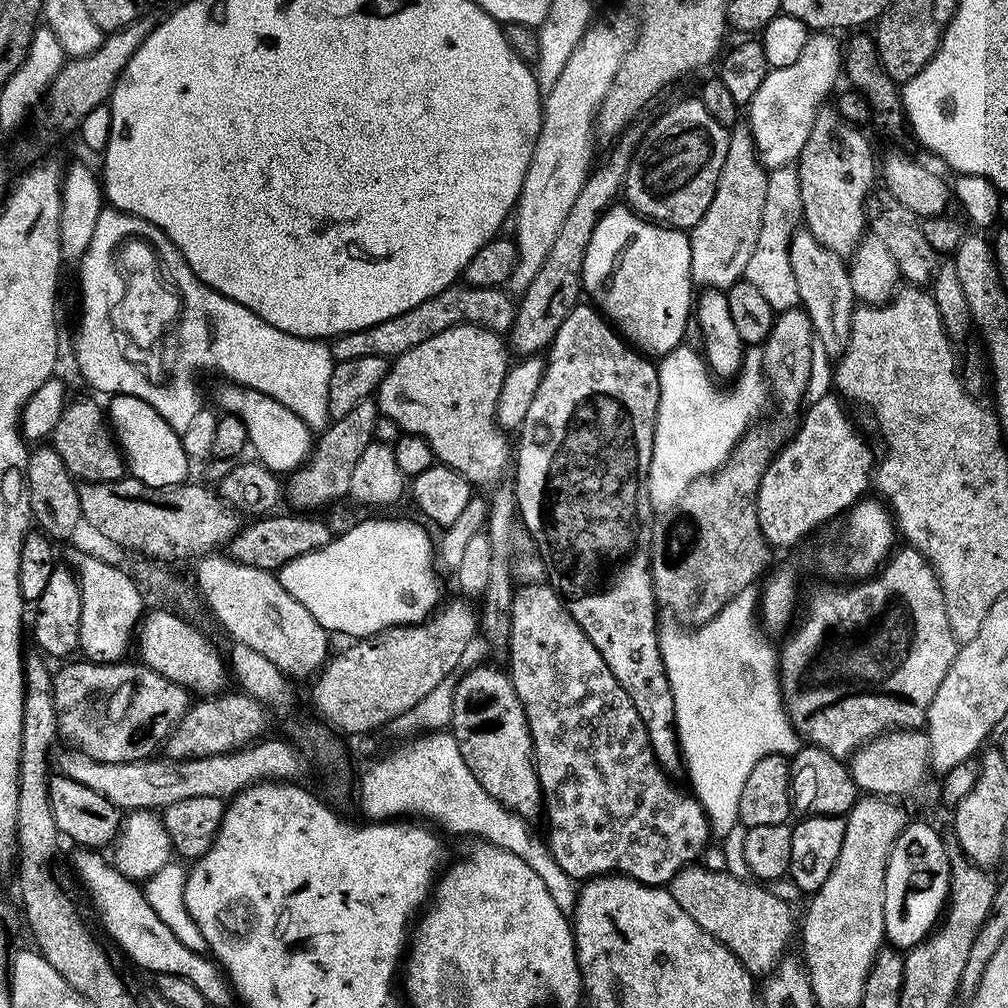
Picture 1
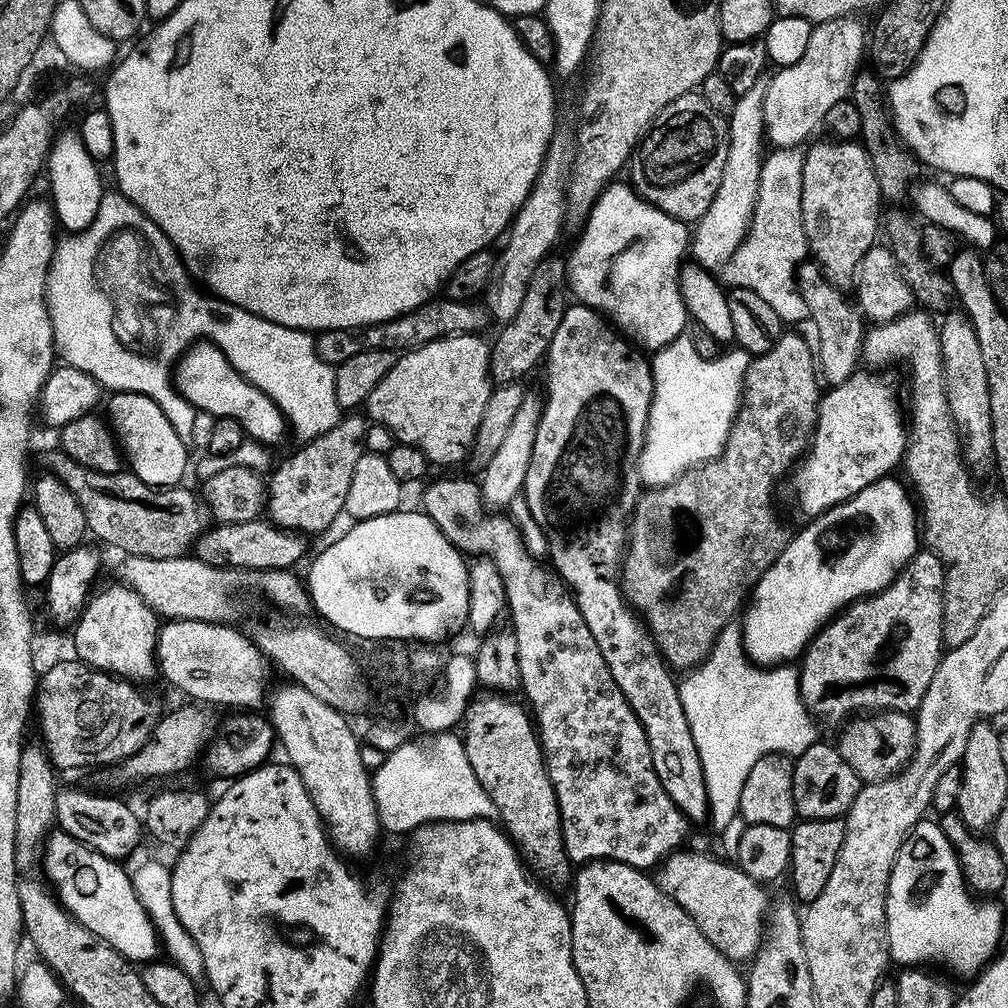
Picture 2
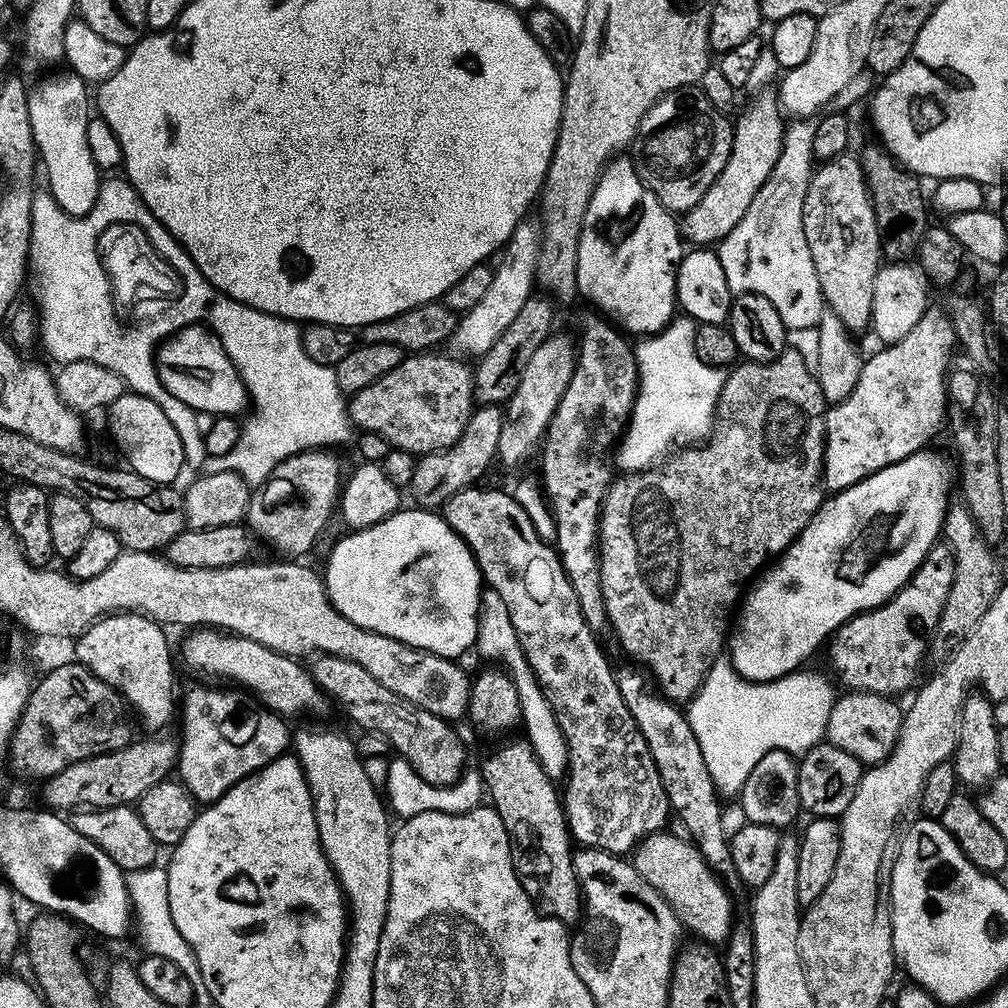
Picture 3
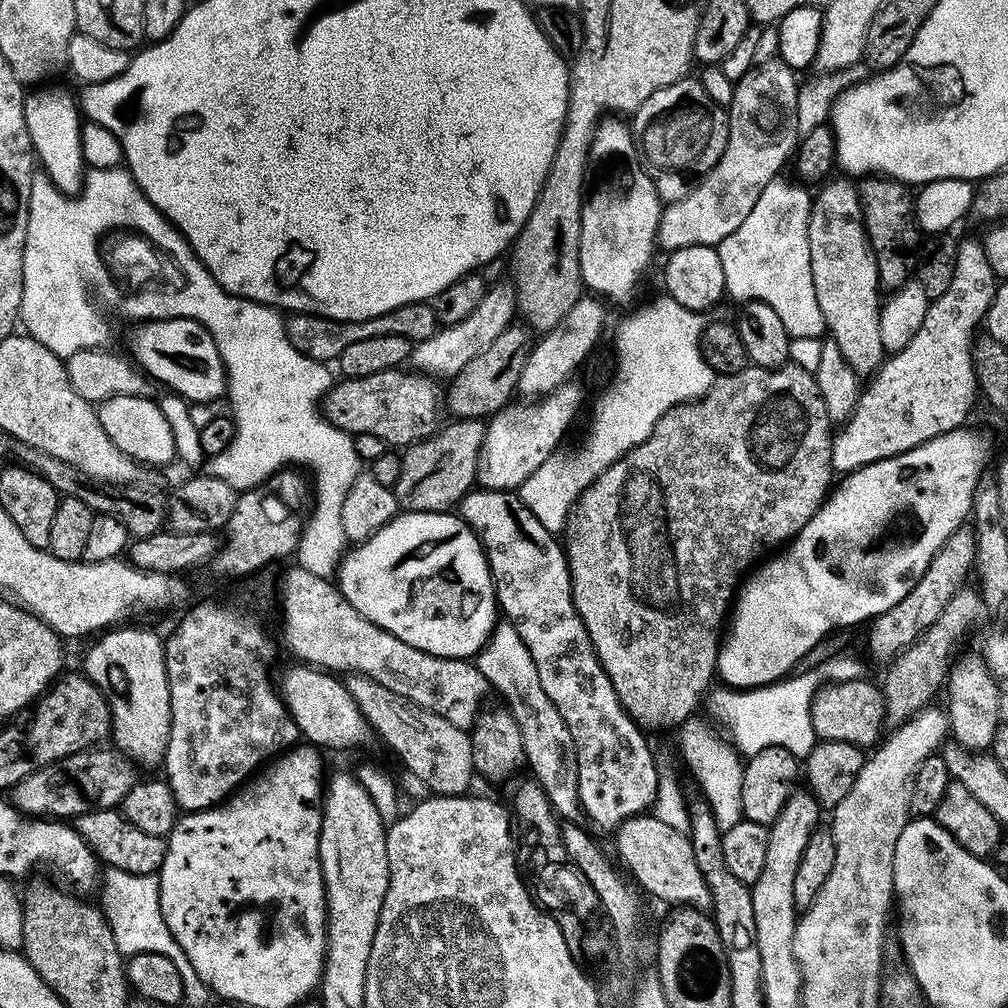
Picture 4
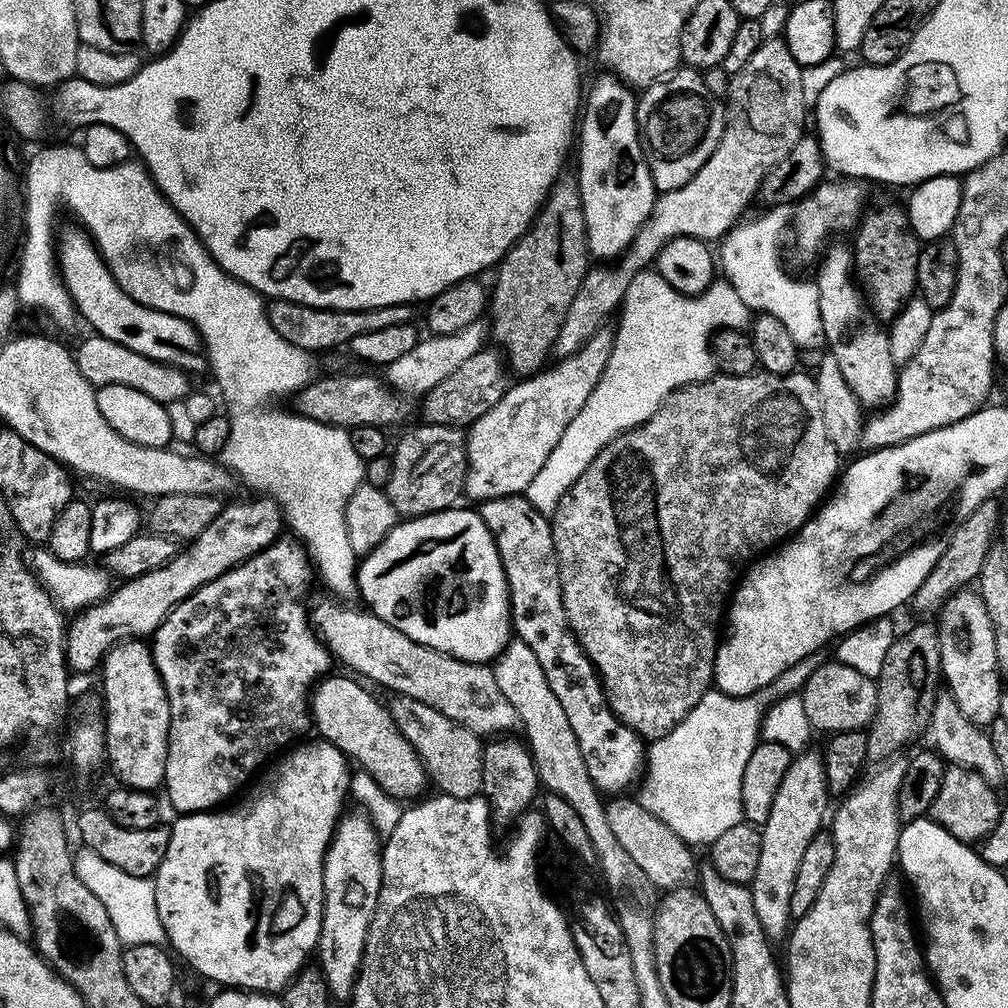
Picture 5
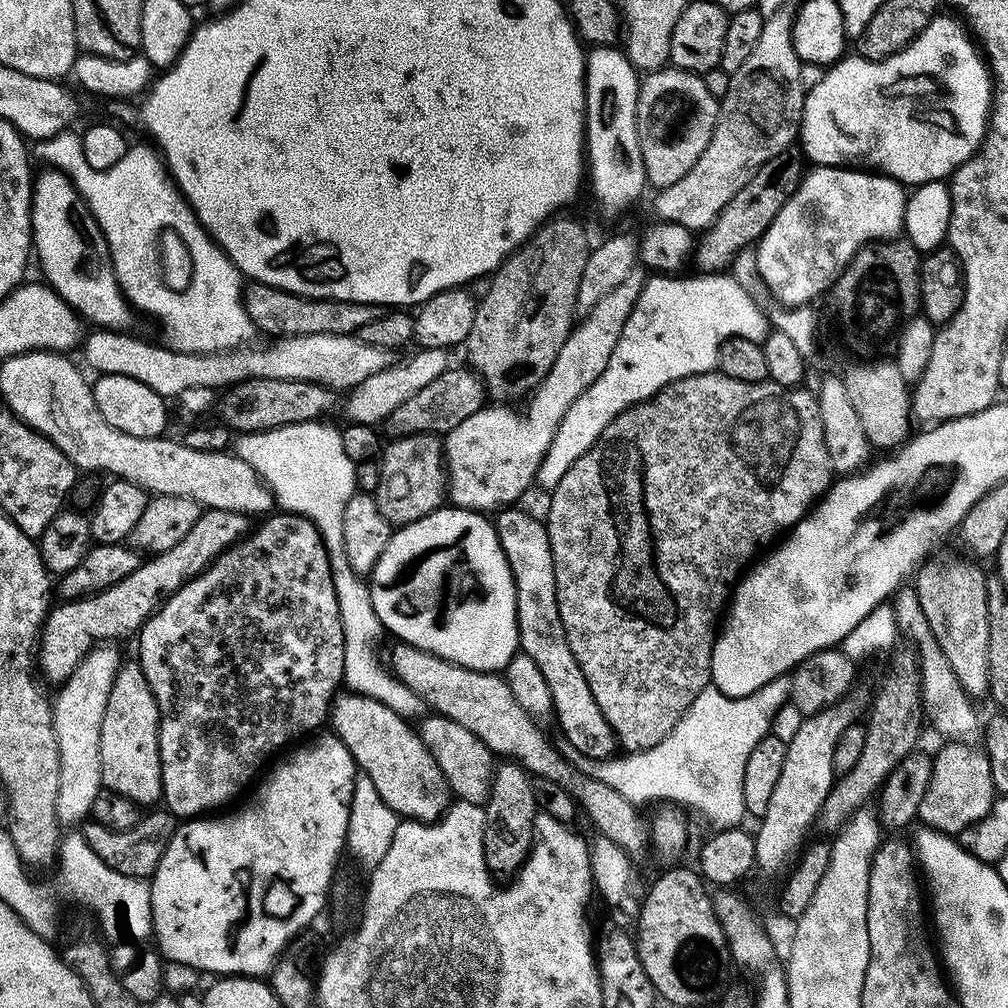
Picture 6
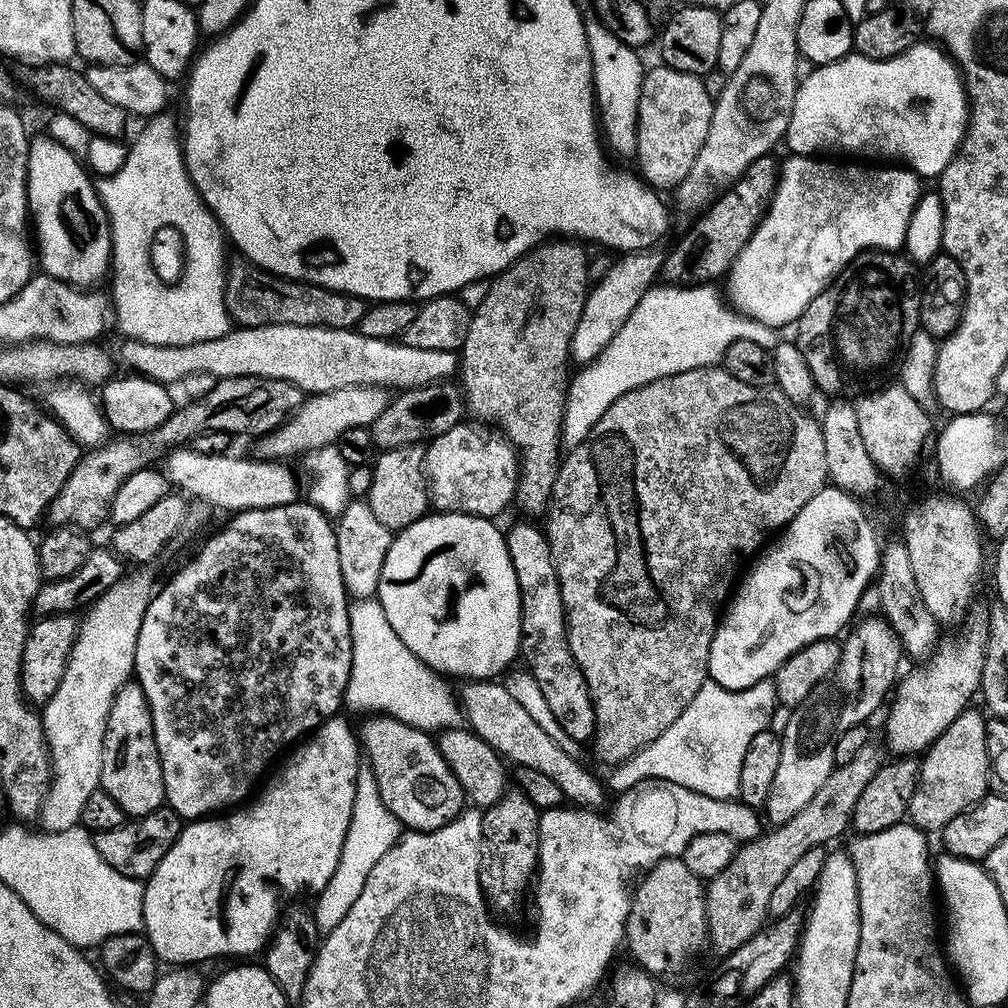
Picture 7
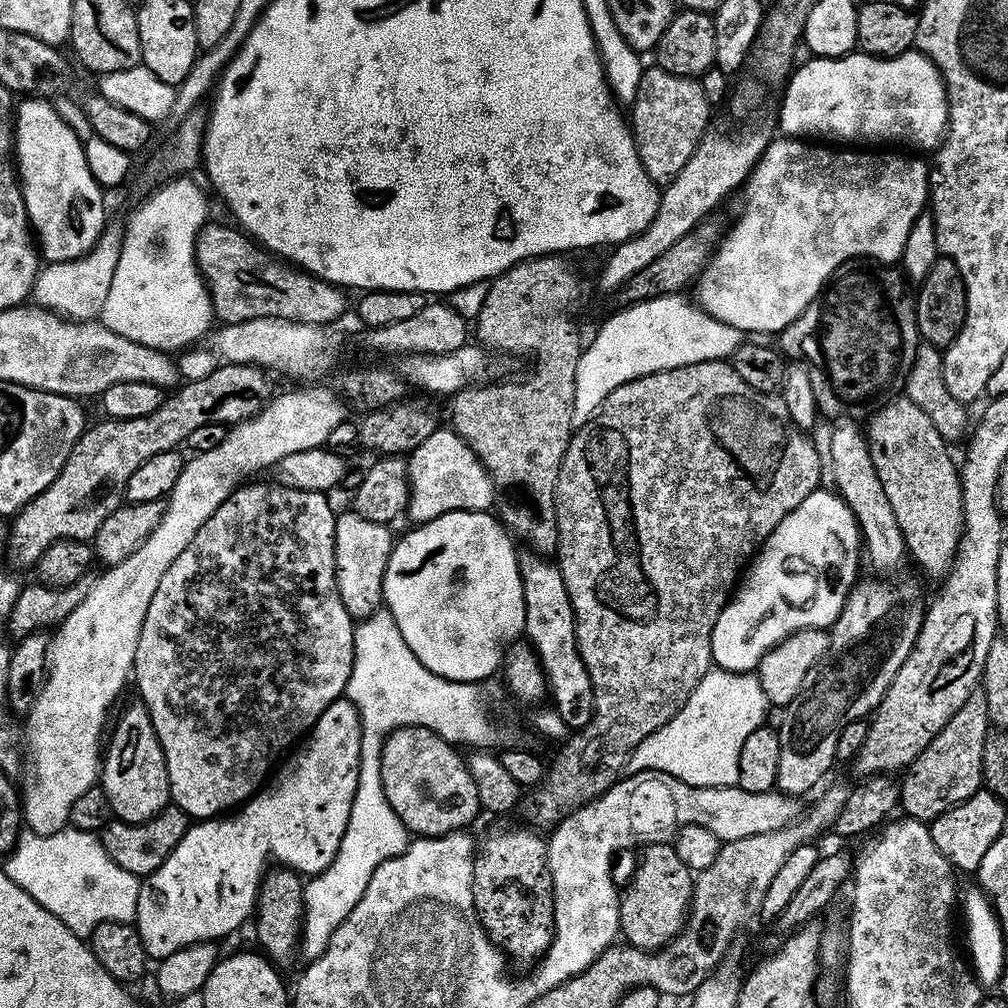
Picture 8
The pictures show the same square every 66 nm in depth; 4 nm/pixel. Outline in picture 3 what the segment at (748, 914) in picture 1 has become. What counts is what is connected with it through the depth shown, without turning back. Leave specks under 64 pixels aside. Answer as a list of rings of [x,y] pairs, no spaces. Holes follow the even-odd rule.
[[[661,830],[641,840],[634,849],[634,863],[638,874],[662,894],[680,919],[681,925],[693,932],[693,937],[713,946],[720,946],[732,933],[732,896],[727,892],[725,881],[712,873],[712,867],[702,858],[696,845],[683,835],[675,836],[669,830]]]

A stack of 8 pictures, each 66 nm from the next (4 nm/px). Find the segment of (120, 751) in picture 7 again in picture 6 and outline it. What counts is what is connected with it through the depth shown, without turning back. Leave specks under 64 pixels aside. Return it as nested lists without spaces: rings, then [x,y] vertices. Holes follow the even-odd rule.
[[[121,663],[110,686],[110,698],[106,698],[106,710],[102,714],[98,742],[101,785],[141,806],[159,801],[164,794],[159,733],[160,711],[158,702],[154,702],[150,682],[146,682],[146,674],[142,674],[139,663]]]

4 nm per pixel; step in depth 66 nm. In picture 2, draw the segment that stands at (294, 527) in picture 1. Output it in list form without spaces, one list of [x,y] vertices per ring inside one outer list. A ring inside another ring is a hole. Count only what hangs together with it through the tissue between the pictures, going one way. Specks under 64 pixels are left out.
[[[267,518],[250,522],[215,523],[205,531],[194,545],[194,556],[210,566],[239,569],[241,572],[269,572],[270,570],[295,569],[296,563],[307,557],[309,537],[303,532],[279,528]]]

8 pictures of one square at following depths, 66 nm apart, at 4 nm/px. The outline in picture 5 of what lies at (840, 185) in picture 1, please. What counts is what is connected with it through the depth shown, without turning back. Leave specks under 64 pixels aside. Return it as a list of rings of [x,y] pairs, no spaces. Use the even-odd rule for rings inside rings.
[[[829,243],[819,257],[820,269],[814,276],[818,290],[818,307],[822,316],[827,351],[838,362],[846,386],[854,390],[861,408],[879,410],[896,398],[898,365],[890,354],[890,338],[881,321],[872,315],[864,293],[854,279],[854,252],[844,244]]]

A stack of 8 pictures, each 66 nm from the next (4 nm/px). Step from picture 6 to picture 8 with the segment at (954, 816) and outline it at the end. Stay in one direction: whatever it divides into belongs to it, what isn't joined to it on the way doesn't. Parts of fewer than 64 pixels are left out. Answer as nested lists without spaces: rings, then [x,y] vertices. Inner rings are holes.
[[[977,690],[970,694],[970,698],[966,698],[966,702],[962,702],[958,714],[954,714],[954,718],[942,726],[930,746],[926,746],[903,773],[904,780],[899,781],[899,807],[903,815],[930,822],[938,818],[938,814],[946,814],[946,810],[958,802],[966,802],[970,794],[981,791],[984,783],[982,746],[989,730],[986,698],[983,692]]]

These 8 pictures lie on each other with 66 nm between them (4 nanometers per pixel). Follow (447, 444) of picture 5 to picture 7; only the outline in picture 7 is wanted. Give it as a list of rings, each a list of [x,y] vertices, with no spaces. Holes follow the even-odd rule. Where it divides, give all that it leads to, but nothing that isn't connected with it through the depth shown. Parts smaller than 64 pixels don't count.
[[[423,443],[397,448],[385,448],[375,457],[371,465],[373,482],[366,495],[370,510],[378,517],[382,526],[399,530],[418,522],[429,511],[430,493],[428,490],[428,474],[424,471]]]

